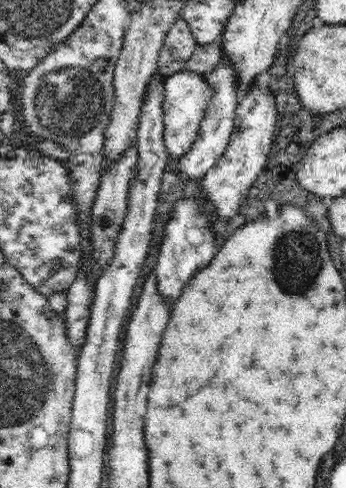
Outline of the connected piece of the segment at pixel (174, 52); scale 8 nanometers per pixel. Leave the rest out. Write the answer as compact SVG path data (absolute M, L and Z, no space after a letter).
M178 18L168 30L158 58L157 71L164 77L172 77L185 70L186 62L197 46L193 33L182 18Z

